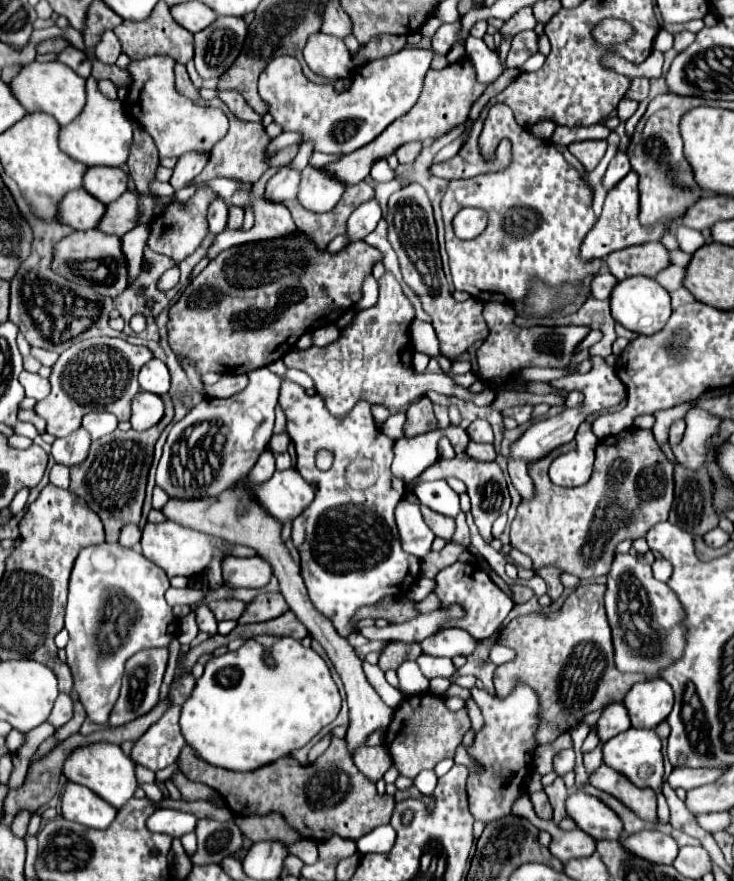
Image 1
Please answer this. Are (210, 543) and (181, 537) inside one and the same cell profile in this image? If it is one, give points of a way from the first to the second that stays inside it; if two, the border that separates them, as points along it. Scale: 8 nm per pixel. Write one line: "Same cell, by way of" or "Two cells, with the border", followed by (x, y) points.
Same cell, by way of (196, 543)

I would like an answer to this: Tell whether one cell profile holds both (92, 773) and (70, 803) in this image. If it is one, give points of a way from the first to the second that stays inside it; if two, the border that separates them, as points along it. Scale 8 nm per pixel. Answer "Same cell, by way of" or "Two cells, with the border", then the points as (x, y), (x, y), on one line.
Two cells, with the border (65, 782), (84, 785), (118, 810)

